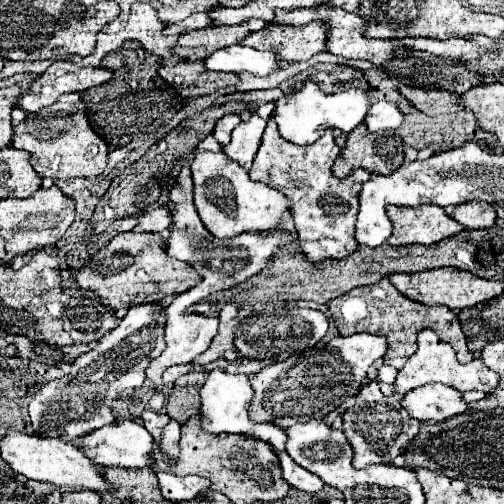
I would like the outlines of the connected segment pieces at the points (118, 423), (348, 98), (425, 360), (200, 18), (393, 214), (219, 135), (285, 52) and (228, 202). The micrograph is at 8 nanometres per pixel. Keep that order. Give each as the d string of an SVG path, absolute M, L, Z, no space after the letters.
M116 417L114 423L104 425L100 429L94 429L80 439L76 439L76 447L84 451L88 459L92 459L96 465L110 465L110 467L124 467L124 469L142 469L142 467L152 467L148 455L154 453L154 441L150 433L138 425L136 421Z
M298 89L294 93L282 95L274 103L272 117L280 129L280 135L294 145L310 145L320 139L326 129L340 129L350 133L356 125L364 121L364 113L368 113L368 93L362 89L348 89L342 93L322 93L318 89Z
M422 331L418 335L418 351L410 357L410 361L402 367L400 373L432 373L430 375L432 383L444 383L444 385L448 385L448 387L452 387L460 393L464 393L464 391L486 391L486 393L490 393L498 385L498 379L500 379L500 377L496 377L496 373L492 373L484 365L482 359L474 359L468 365L458 363L454 349L448 343L440 341L434 335L434 331Z
M192 13L188 19L176 23L174 29L178 33L184 33L184 31L192 31L192 29L204 29L208 25L212 25L212 19L208 17L208 13Z
M388 205L388 217L394 225L394 233L388 243L400 245L434 245L442 239L454 237L464 231L464 225L454 221L442 207L420 205L420 207L394 207Z
M228 113L228 115L224 115L224 117L216 123L212 135L216 137L216 141L218 141L220 145L228 145L230 133L232 133L232 129L234 129L240 121L242 121L242 117L240 117L238 113Z
M320 23L308 25L266 25L260 31L246 35L240 45L258 49L258 51L274 51L280 61L296 63L306 61L312 55L324 51L326 29Z
M202 151L196 153L192 161L192 179L194 179L194 203L204 227L218 239L236 237L242 233L264 233L274 231L276 225L290 211L290 201L262 183L254 183L248 177L248 171L236 161L228 161L224 153Z

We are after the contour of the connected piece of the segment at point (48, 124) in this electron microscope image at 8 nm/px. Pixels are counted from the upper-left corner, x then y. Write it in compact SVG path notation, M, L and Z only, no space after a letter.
M68 93L64 97L60 97L56 103L52 103L48 109L40 109L36 113L28 113L24 117L24 121L20 121L14 127L14 135L12 135L12 147L28 151L30 159L32 159L32 169L44 179L50 177L52 181L62 181L62 179L74 179L74 177L98 177L108 161L108 145L106 141L92 131L92 127L88 125L88 115L84 113L84 103L80 101L78 93Z

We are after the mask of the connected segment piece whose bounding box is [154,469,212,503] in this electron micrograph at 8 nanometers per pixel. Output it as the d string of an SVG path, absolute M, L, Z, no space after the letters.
M154 469L154 473L156 473L158 479L160 479L162 495L164 495L168 501L176 501L176 503L192 501L192 499L196 499L198 493L206 491L206 489L212 485L208 479L198 477L198 475L178 477L178 475L168 473L168 471L162 471L162 469Z

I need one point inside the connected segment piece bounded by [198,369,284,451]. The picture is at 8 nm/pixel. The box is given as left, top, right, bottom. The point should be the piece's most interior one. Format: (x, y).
(223, 398)

